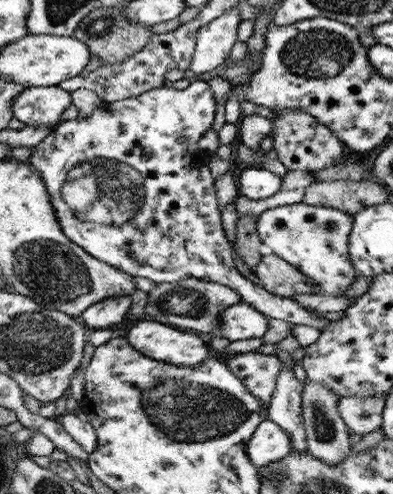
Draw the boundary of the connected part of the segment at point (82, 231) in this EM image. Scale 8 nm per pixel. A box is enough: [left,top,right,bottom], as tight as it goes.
[28,79,328,331]

